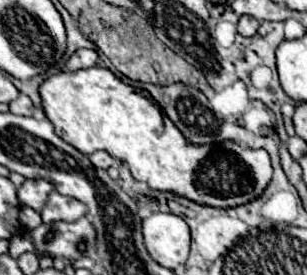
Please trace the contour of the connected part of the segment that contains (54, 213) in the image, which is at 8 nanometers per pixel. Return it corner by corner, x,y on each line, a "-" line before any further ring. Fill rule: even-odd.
56,190
48,196
48,202
40,212
42,222
58,222
58,220
70,222
70,220
78,220
84,214
88,214
86,204
82,204
80,200
74,200
70,196
62,196

